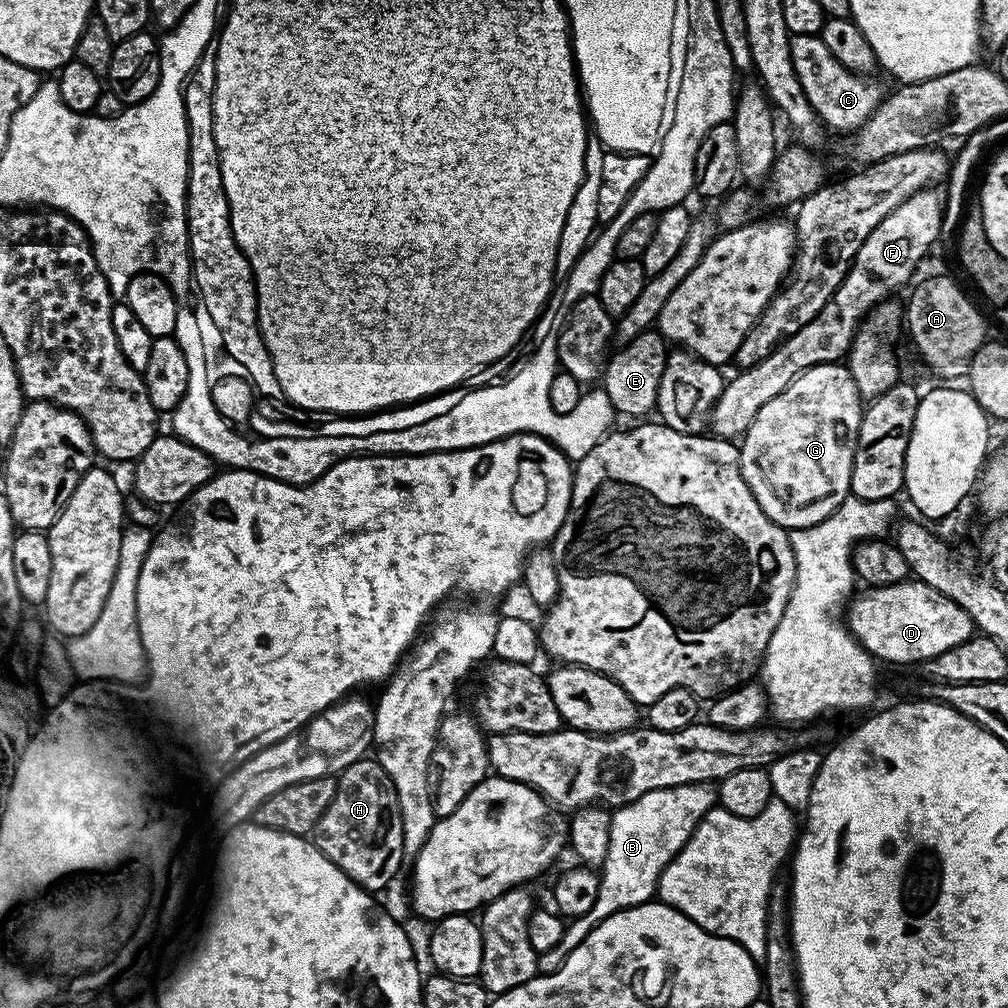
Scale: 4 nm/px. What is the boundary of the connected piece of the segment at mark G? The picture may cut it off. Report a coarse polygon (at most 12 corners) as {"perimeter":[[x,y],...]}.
{"perimeter":[[806,370],[739,441],[750,494],[809,528],[852,490],[862,397]]}

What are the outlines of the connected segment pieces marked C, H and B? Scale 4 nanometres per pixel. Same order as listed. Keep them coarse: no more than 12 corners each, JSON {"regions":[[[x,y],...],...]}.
{"regions":[[[793,36],[794,74],[831,131],[879,107],[876,78],[846,70],[819,36]],[[390,774],[338,777],[318,847],[373,894],[404,864]],[[711,783],[615,809],[598,902],[537,957],[556,972],[599,922],[649,903],[717,804]]]}

